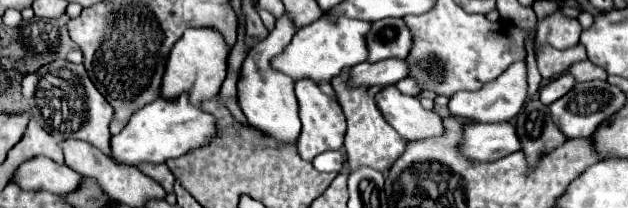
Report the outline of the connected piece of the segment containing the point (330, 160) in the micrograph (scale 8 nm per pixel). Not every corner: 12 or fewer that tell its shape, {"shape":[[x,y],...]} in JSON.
{"shape":[[340,151],[320,153],[312,165],[316,171],[338,173],[344,159]]}

